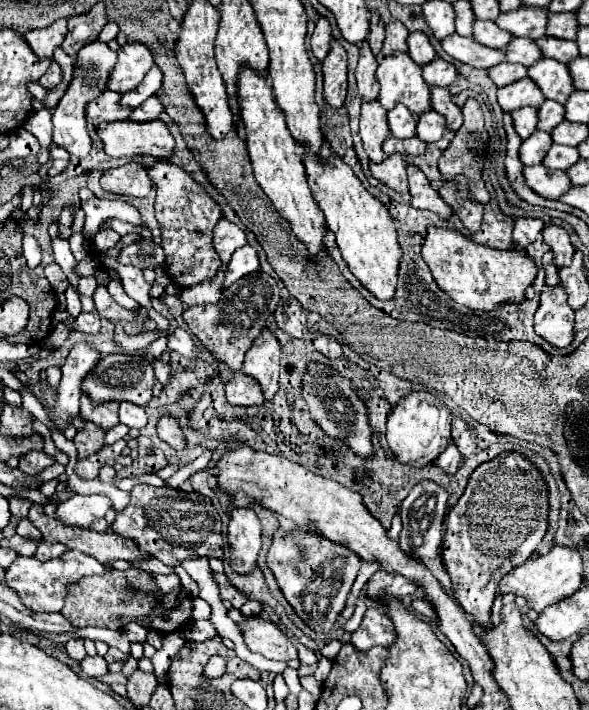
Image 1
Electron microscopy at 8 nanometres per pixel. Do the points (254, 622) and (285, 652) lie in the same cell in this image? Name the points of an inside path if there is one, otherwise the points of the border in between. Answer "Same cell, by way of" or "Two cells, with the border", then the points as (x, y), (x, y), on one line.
Same cell, by way of (276, 650)

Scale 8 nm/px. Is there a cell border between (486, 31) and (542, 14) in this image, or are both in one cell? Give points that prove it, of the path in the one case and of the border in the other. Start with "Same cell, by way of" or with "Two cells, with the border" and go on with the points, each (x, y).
Two cells, with the border (495, 21), (495, 24), (497, 24), (499, 28), (507, 30), (507, 32), (510, 32), (514, 37)

